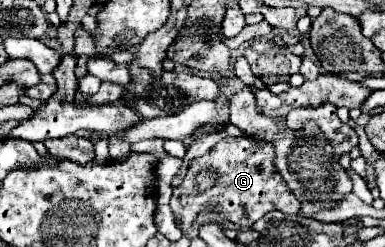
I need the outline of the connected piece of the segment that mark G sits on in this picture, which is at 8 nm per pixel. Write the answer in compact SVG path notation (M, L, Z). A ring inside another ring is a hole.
M226 138L218 142L204 156L194 158L186 170L186 176L180 186L174 188L170 208L176 216L176 224L186 230L190 228L198 216L206 212L220 212L224 220L234 222L242 228L250 228L258 218L262 218L270 210L280 210L284 214L292 214L292 192L288 190L282 176L278 176L272 162L274 150L252 138ZM200 172L214 172L214 186L202 194L194 194L194 176Z

